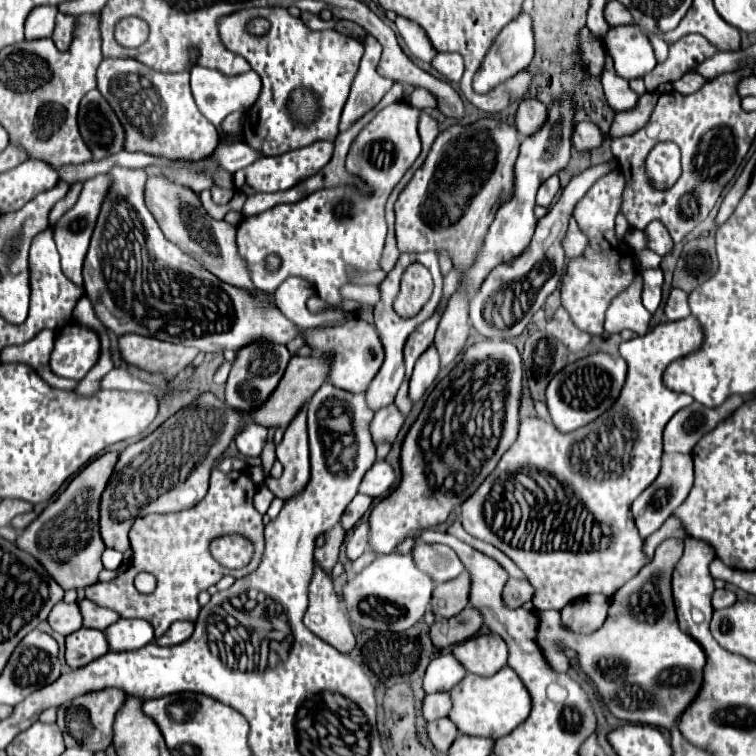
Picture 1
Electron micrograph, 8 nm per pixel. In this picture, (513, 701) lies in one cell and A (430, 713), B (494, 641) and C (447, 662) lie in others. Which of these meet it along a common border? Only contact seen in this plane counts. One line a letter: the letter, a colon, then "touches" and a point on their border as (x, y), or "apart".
A: touches (451, 703)
B: touches (486, 676)
C: touches (458, 682)

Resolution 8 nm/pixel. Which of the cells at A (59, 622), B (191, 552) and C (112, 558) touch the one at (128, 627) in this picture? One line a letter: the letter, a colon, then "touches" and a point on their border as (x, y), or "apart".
A: apart
B: touches (144, 620)
C: apart

